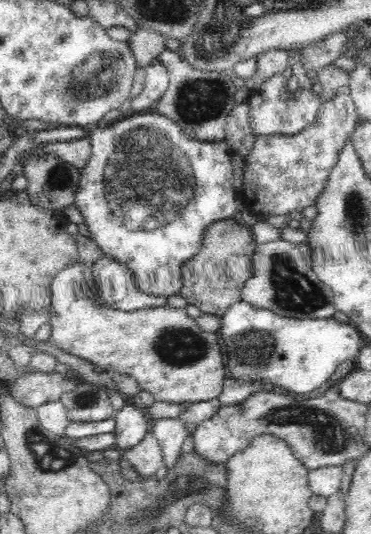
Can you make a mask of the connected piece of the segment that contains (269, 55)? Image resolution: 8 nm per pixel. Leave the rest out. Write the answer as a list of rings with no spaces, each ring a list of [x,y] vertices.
[[[270,49],[255,57],[256,73],[245,81],[249,93],[256,93],[265,80],[282,74],[289,67],[289,55],[292,49]]]

